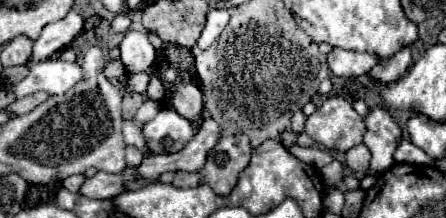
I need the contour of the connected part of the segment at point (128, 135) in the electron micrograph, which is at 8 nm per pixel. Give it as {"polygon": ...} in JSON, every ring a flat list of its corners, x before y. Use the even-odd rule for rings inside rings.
{"polygon":[[124,121,124,143,126,145,134,145,142,151,146,151,146,141,142,137,142,129,138,125,134,125,132,121]]}

